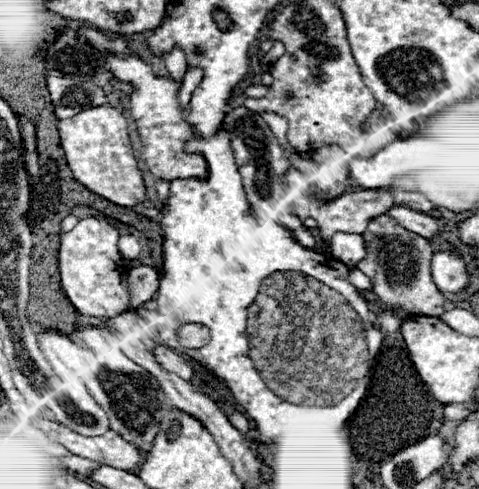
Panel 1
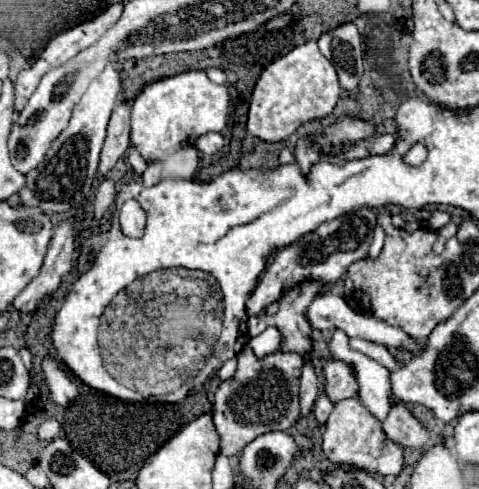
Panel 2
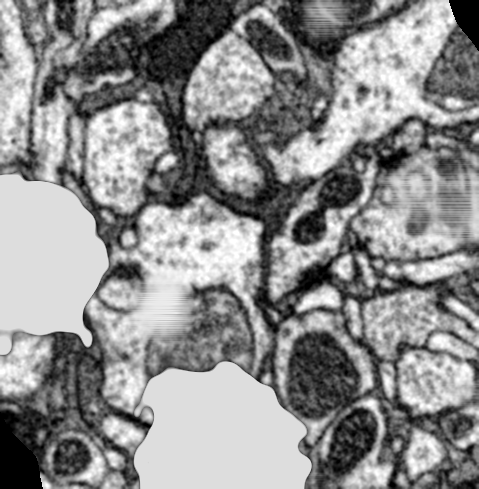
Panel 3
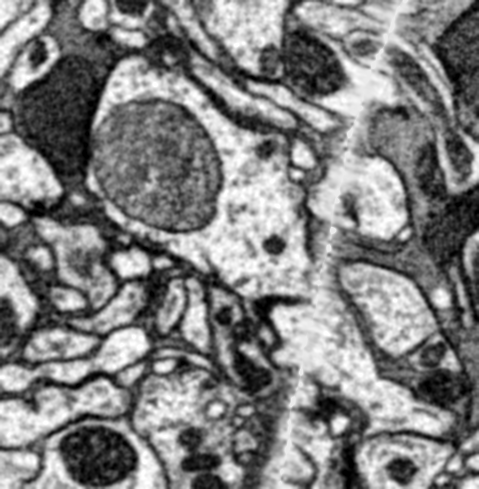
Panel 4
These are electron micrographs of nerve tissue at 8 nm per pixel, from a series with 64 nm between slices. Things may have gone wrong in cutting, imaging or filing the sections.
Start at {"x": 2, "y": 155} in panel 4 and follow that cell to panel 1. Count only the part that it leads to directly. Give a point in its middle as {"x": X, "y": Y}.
{"x": 451, "y": 363}

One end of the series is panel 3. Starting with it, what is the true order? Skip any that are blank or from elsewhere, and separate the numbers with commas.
3, 2, 1, 4

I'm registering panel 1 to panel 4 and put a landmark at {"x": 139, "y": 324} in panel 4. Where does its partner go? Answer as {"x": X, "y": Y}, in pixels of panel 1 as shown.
{"x": 356, "y": 188}

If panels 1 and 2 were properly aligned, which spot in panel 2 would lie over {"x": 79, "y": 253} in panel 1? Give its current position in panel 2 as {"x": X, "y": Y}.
{"x": 192, "y": 96}

